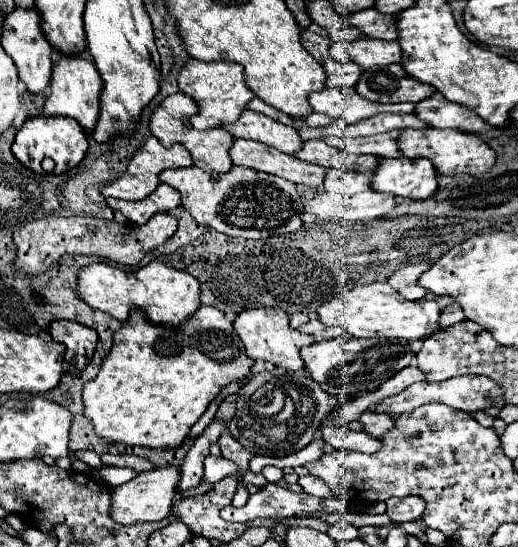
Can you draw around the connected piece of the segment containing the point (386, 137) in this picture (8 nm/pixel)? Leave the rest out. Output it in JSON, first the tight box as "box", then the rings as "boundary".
{"box":[325,133,401,157],"boundary":[[[379,133],[371,137],[359,137],[359,139],[349,139],[349,137],[325,137],[327,145],[339,147],[349,153],[369,153],[377,157],[401,157],[397,141],[389,133]]]}

